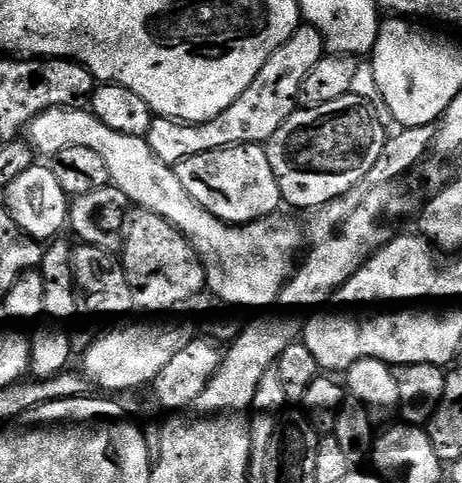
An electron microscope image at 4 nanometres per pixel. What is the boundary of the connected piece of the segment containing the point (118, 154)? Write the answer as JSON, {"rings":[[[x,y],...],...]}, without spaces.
{"rings":[[[83,106],[45,110],[27,125],[25,136],[40,157],[53,158],[65,150],[65,146],[89,146],[97,150],[97,154],[105,158],[105,166],[109,166],[111,184],[120,188],[132,205],[139,204],[135,206],[142,211],[165,218],[191,243],[200,260],[219,267],[207,268],[207,288],[215,291],[220,301],[238,304],[244,310],[267,310],[291,279],[291,273],[297,267],[299,247],[305,243],[302,223],[298,224],[284,214],[248,224],[226,224],[218,220],[191,197],[185,186],[181,186],[181,178],[177,178],[174,167],[161,162],[144,137],[109,130],[101,118]]]}

